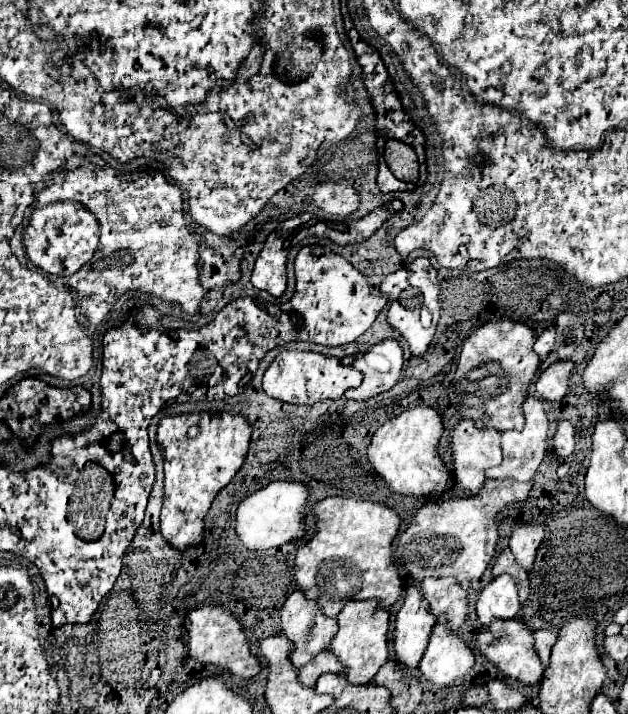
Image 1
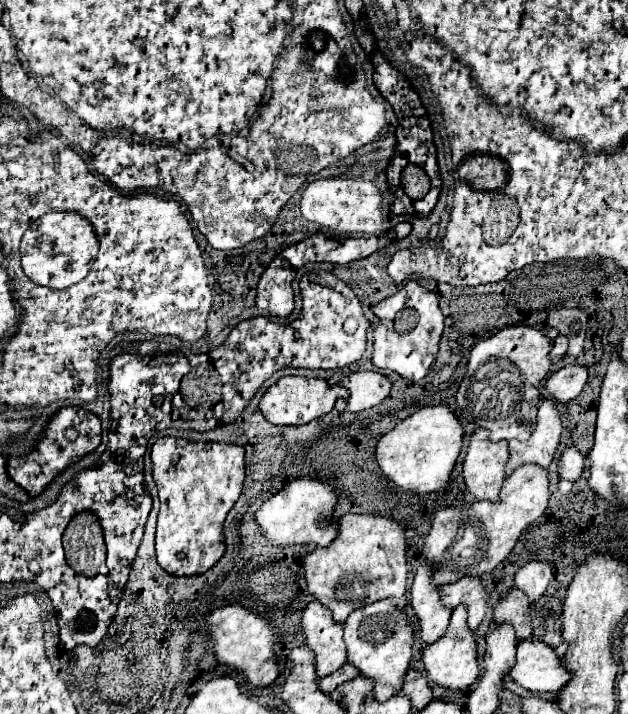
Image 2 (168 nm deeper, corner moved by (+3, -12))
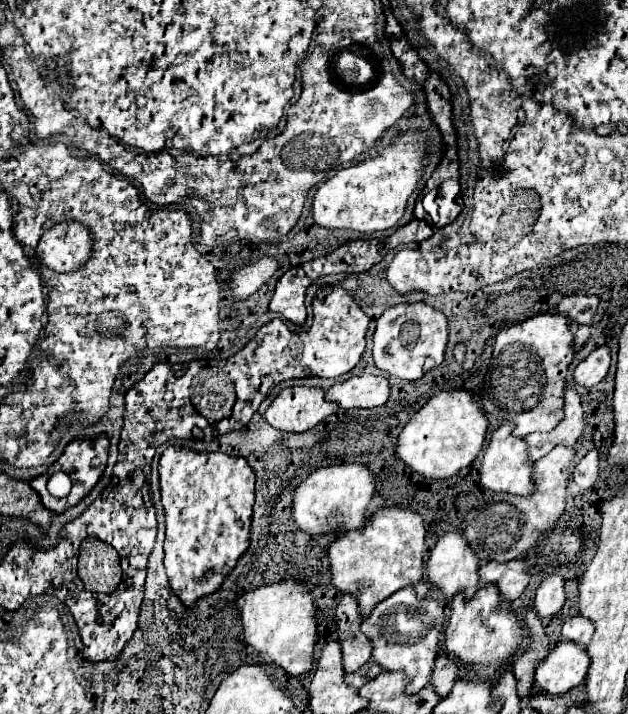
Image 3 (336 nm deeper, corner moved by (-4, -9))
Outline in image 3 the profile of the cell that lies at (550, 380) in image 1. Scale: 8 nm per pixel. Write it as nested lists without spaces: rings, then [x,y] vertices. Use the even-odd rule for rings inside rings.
[[[597,347],[587,359],[583,359],[573,373],[573,379],[577,385],[581,387],[593,387],[597,385],[609,371],[609,363],[611,363],[611,351],[609,347]]]

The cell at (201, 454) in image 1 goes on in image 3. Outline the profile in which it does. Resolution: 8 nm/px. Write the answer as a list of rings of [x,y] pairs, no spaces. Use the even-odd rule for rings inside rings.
[[[167,447],[159,459],[159,479],[167,525],[165,571],[173,593],[185,607],[193,607],[197,599],[221,587],[225,575],[249,549],[255,473],[243,457]]]

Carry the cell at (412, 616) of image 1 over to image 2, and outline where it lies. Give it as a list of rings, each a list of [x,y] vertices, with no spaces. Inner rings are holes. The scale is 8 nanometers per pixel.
[[[420,564],[410,588],[412,610],[418,622],[418,636],[422,648],[440,640],[448,628],[452,610],[440,602],[440,588],[432,580],[432,566]]]

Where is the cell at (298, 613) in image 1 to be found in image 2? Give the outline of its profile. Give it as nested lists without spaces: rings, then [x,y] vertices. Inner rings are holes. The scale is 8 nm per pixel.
[[[312,600],[302,610],[300,622],[304,646],[314,652],[316,676],[324,678],[346,662],[346,646],[342,640],[342,624],[334,622],[332,612]]]

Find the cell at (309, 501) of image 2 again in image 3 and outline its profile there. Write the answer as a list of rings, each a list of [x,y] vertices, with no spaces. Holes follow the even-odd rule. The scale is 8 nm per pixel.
[[[359,463],[333,465],[313,471],[297,489],[293,497],[293,517],[303,531],[311,535],[335,533],[343,535],[345,525],[359,529],[367,523],[367,505],[375,495],[375,473]]]

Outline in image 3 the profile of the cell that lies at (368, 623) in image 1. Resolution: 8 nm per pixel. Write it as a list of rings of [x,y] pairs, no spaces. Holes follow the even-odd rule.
[[[403,587],[373,609],[361,631],[373,643],[373,659],[387,671],[405,671],[411,677],[407,693],[419,693],[431,681],[431,669],[443,641],[443,623],[445,609],[437,599],[419,599],[415,589]]]

